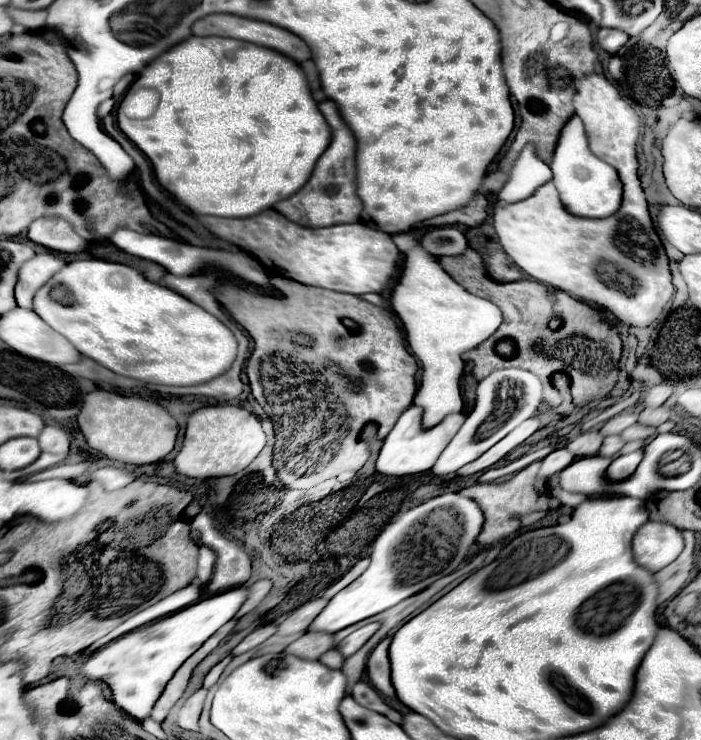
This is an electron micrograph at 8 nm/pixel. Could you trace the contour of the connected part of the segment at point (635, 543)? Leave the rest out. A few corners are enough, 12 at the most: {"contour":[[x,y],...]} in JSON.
{"contour":[[646,522],[632,540],[640,566],[658,572],[684,550],[682,532]]}

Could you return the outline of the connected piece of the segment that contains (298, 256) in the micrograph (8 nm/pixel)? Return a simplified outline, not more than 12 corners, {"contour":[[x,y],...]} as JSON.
{"contour":[[276,210],[198,216],[270,274],[360,296],[398,274],[390,234]]}

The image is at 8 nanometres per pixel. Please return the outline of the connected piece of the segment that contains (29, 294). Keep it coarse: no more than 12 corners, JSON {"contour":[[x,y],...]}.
{"contour":[[42,252],[18,272],[16,302],[32,308],[34,294],[64,266],[64,256]]}

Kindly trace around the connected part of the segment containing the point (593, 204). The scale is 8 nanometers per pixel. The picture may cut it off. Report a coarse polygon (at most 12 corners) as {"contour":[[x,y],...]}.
{"contour":[[582,120],[562,128],[552,164],[568,212],[612,216],[616,170],[586,144]]}

